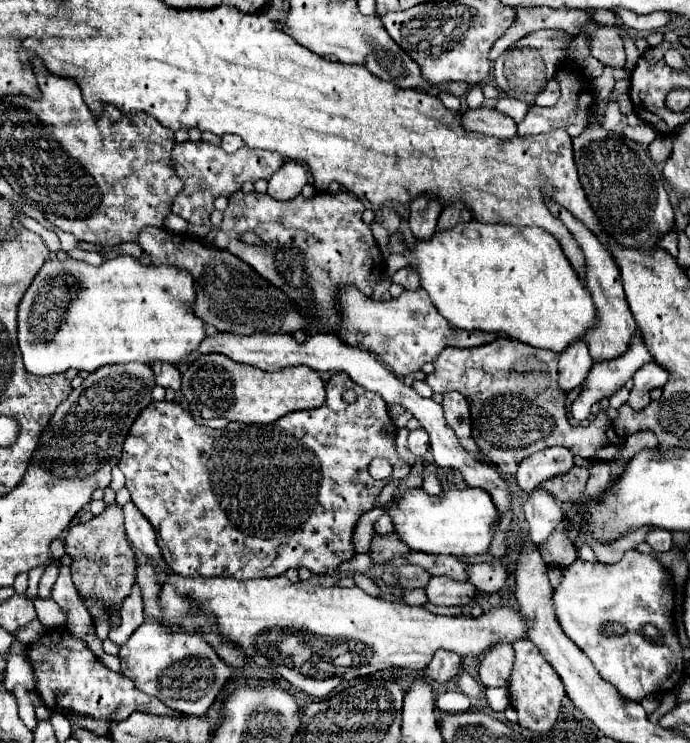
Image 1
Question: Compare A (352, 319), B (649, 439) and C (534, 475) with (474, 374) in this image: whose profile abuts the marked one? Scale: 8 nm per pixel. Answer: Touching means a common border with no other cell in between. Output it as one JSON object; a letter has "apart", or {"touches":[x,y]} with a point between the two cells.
{"A":{"touches":[464,347]},"B":{"touches":[620,452]},"C":{"touches":[542,450]}}

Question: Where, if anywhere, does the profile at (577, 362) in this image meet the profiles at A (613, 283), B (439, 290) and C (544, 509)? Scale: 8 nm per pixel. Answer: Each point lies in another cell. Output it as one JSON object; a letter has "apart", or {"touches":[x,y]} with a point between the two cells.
{"A":{"touches":[588,349]},"B":{"touches":[570,342]},"C":"apart"}

